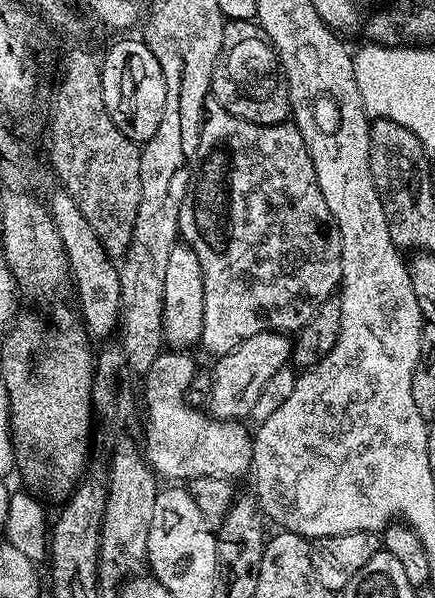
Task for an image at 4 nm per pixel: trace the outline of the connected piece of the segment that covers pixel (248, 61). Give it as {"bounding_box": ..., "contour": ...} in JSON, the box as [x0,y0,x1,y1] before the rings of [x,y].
{"bounding_box":[209,19,291,125],"contour":[[[230,19],[226,22],[209,90],[216,106],[243,121],[275,125],[286,122],[291,115],[285,69],[277,60],[277,53],[269,44],[265,31],[252,19]]]}

